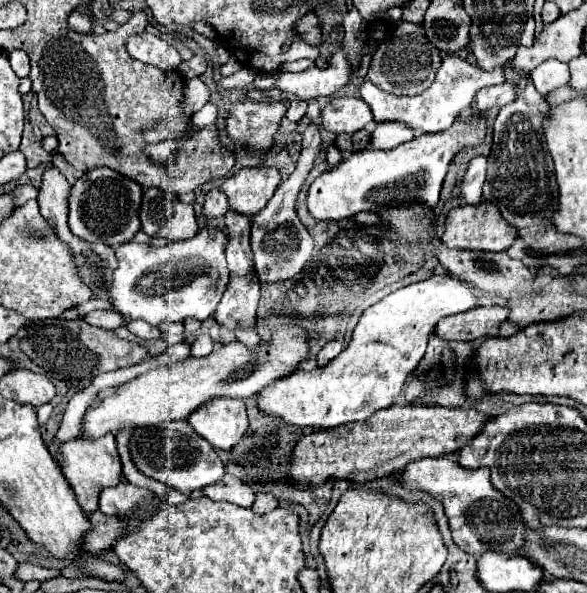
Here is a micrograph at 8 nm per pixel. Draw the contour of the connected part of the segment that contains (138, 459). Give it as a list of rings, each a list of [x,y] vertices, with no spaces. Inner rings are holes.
[[[170,421],[160,423],[156,427],[138,427],[130,435],[130,455],[140,473],[146,477],[158,479],[164,485],[170,485],[184,495],[190,495],[194,489],[204,489],[222,479],[224,463],[216,455],[216,451],[206,443],[194,429],[188,427],[186,421]]]

